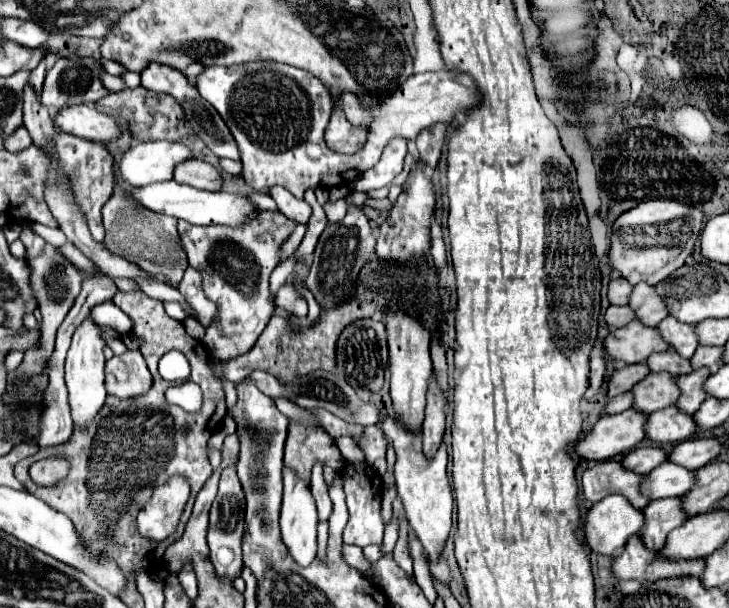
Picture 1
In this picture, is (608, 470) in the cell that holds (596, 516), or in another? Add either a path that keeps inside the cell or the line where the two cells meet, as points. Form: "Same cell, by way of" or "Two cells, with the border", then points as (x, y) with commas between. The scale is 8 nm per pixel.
Two cells, with the border (593, 504), (601, 501), (603, 497), (608, 497), (609, 495), (620, 495), (626, 497), (631, 502), (631, 505), (635, 507), (635, 509), (642, 510)

